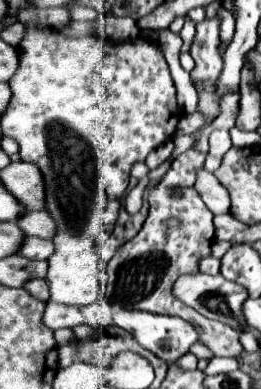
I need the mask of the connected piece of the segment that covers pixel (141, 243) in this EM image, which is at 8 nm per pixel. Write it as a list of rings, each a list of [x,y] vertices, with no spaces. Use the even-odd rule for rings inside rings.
[[[200,130],[194,132],[192,138],[194,138],[192,146],[174,158],[164,178],[148,188],[148,202],[150,202],[148,218],[144,220],[142,230],[130,242],[126,242],[110,260],[108,266],[110,278],[106,292],[110,298],[114,298],[120,306],[128,310],[170,314],[188,320],[200,332],[198,342],[210,348],[214,356],[236,358],[244,350],[238,332],[228,330],[224,324],[218,324],[216,320],[204,318],[202,314],[194,312],[188,306],[182,306],[182,302],[172,294],[172,284],[178,280],[178,276],[200,272],[200,260],[212,254],[212,244],[214,244],[214,224],[212,224],[214,216],[202,202],[200,194],[194,190],[196,174],[206,160],[206,152],[200,152],[196,148],[200,140]],[[172,186],[182,188],[182,198],[172,198],[168,194]]]

